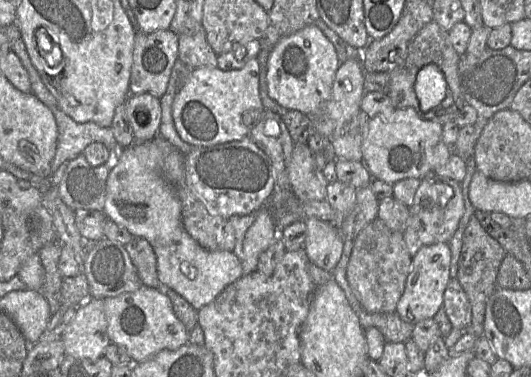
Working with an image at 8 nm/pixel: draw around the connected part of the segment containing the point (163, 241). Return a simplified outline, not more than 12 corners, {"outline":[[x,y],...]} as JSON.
{"outline":[[154,140],[121,149],[105,215],[146,239],[195,310],[243,277],[185,230]]}

